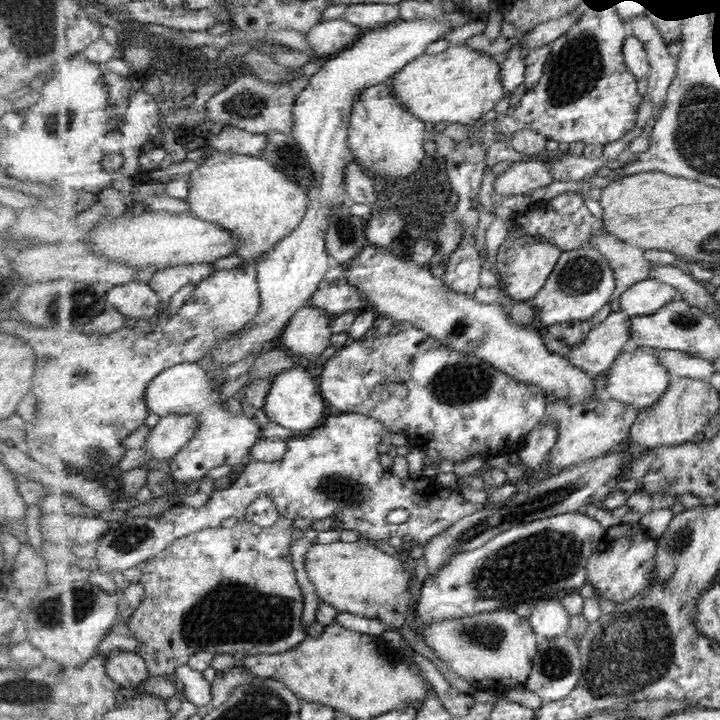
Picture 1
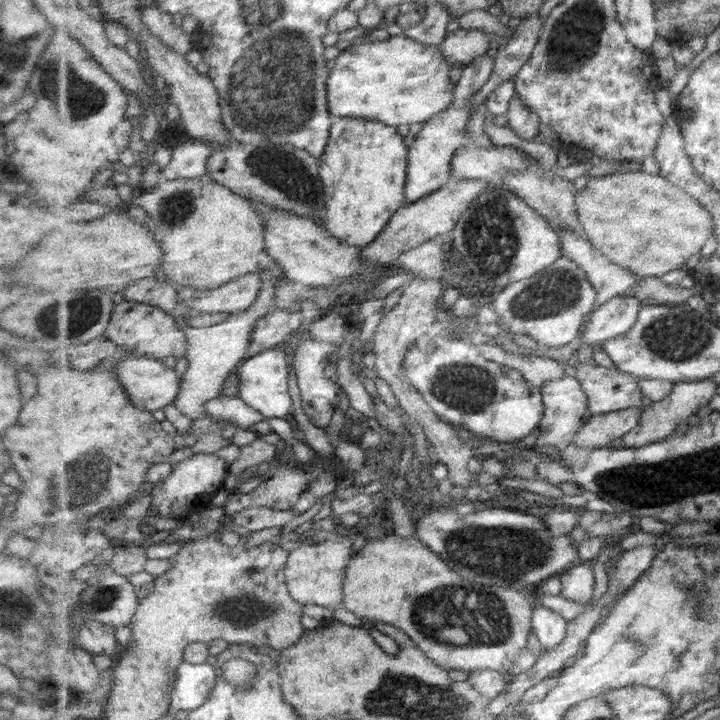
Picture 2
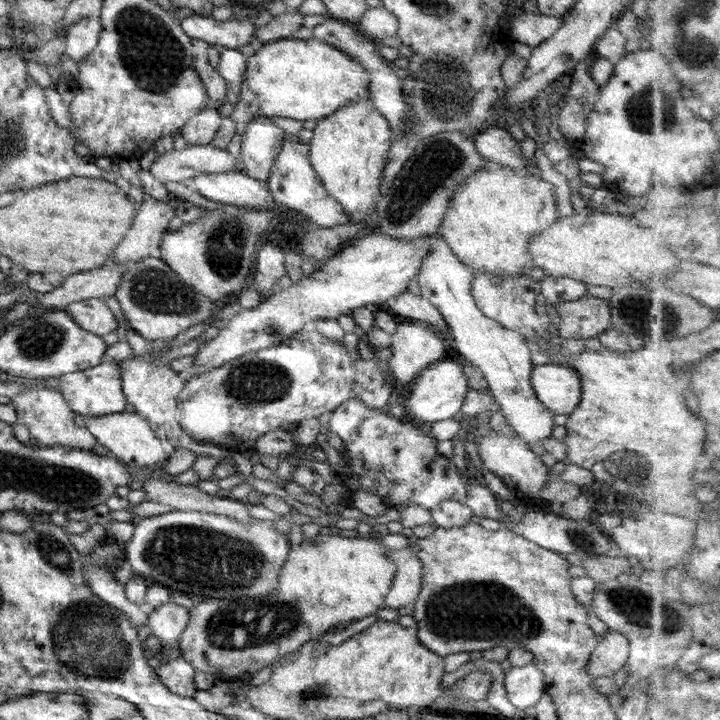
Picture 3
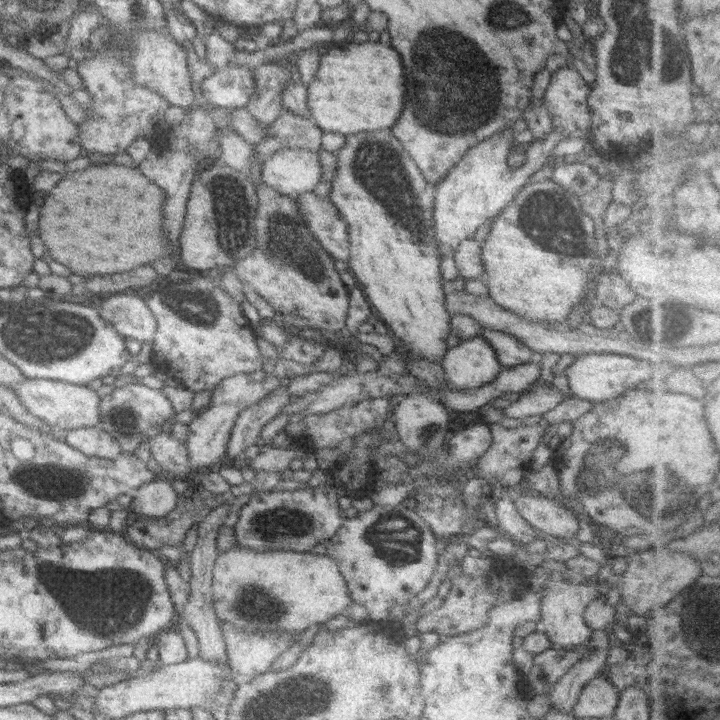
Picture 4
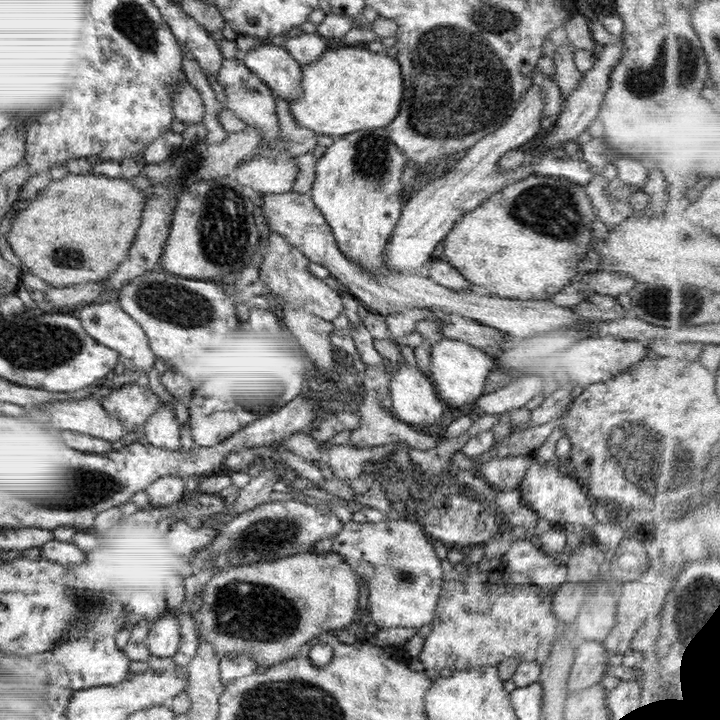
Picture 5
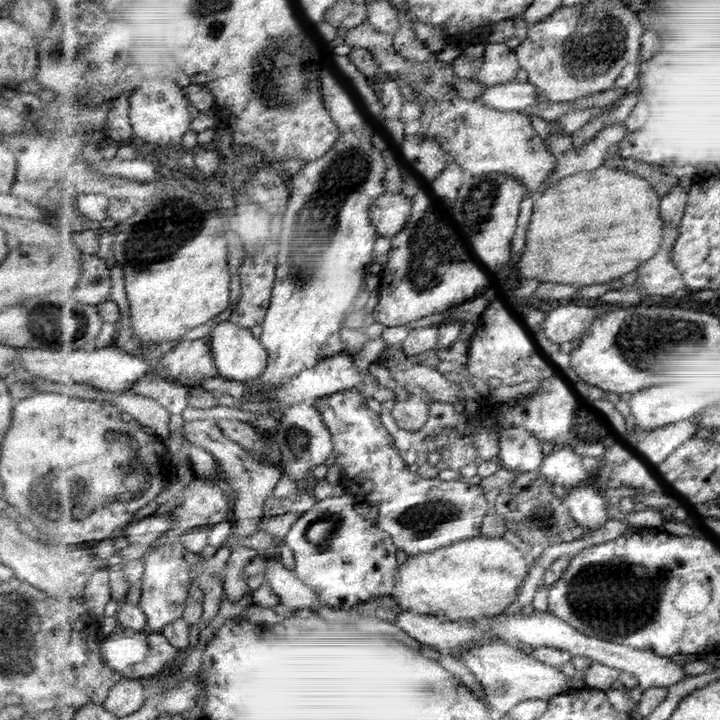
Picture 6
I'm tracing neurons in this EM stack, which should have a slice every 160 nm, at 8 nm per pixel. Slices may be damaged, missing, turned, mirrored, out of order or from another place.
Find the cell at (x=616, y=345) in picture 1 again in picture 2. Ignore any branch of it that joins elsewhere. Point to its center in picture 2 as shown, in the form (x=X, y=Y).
(x=566, y=402)

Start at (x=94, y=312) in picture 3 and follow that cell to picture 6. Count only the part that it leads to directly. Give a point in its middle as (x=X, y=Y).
(x=571, y=322)

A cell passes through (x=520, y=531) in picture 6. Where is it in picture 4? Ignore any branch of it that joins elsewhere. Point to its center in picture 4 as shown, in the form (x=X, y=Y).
(x=150, y=534)

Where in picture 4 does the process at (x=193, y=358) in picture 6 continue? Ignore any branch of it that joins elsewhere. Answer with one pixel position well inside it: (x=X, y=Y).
(x=508, y=352)

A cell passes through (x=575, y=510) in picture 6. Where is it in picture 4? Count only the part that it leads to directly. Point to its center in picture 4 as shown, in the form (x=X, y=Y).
(x=157, y=497)

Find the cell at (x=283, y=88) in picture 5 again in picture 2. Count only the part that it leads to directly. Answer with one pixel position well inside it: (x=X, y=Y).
(x=462, y=47)

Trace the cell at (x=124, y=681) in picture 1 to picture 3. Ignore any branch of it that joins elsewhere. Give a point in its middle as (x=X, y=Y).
(x=607, y=659)

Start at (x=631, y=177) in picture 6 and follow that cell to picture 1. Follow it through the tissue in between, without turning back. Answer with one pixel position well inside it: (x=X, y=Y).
(x=653, y=210)

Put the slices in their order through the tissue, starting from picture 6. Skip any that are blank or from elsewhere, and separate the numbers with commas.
6, 4, 5, 2, 3, 1

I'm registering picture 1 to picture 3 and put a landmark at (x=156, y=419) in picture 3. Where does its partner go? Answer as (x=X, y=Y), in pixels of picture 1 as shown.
(x=568, y=412)

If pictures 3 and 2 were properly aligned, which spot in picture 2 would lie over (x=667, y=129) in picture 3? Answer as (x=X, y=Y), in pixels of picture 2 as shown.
(x=52, y=129)

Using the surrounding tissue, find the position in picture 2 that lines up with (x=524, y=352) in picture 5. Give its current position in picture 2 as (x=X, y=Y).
(x=195, y=364)

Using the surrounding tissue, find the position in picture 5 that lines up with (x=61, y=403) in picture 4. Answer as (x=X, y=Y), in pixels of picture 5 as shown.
(x=61, y=409)

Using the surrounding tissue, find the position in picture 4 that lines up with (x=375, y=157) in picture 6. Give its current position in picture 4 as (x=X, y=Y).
(x=359, y=169)

